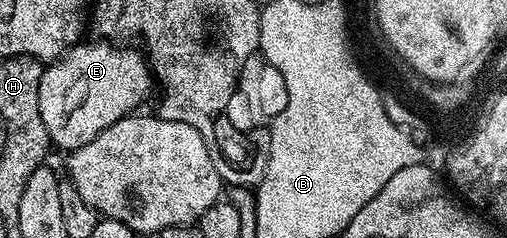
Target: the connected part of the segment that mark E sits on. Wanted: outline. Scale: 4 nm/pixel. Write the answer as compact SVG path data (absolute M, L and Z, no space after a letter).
M105 39L92 40L93 41L89 42L86 40L84 43L72 45L70 49L66 49L56 61L48 62L48 64L45 65L43 75L39 79L39 115L43 119L43 123L47 123L47 135L49 136L50 142L52 142L56 148L58 145L59 148L65 149L64 151L72 151L79 147L83 147L87 143L91 143L95 139L95 135L102 133L108 125L115 123L119 119L130 116L134 111L140 110L137 108L148 99L149 92L151 92L152 89L154 92L155 89L155 78L150 70L149 62L140 52L137 52L137 54L132 53L129 49L120 49L120 47L117 46L120 44L110 43Z

